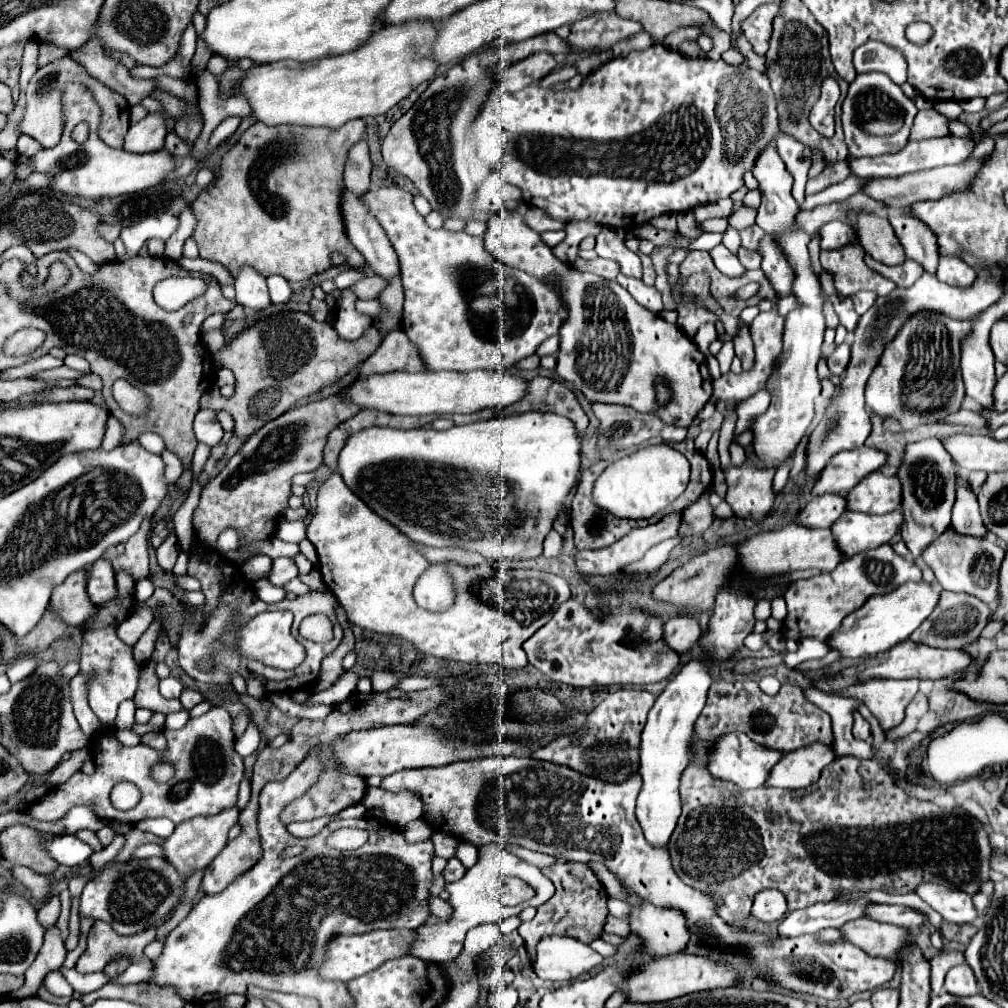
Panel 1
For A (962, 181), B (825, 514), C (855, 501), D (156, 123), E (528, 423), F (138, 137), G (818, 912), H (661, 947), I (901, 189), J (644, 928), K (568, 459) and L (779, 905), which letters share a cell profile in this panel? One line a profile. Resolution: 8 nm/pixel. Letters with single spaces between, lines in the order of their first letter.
A I
B
C
D F
E K
G
H J
L

